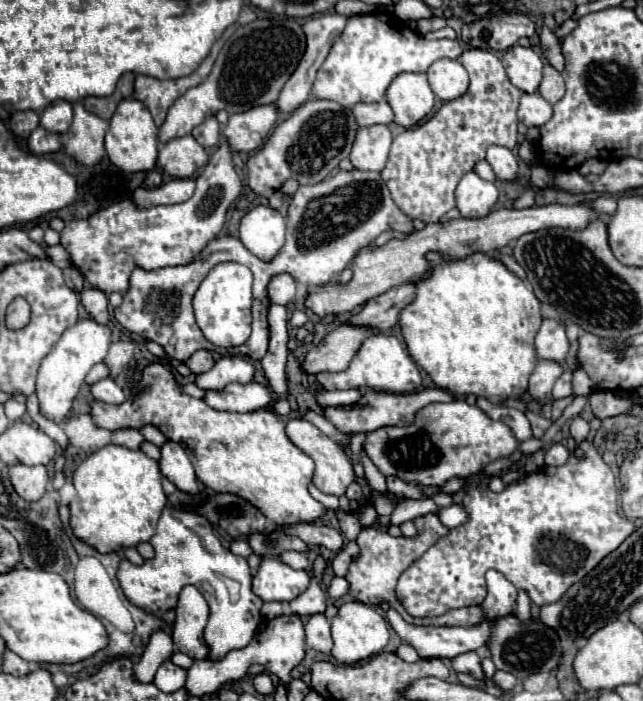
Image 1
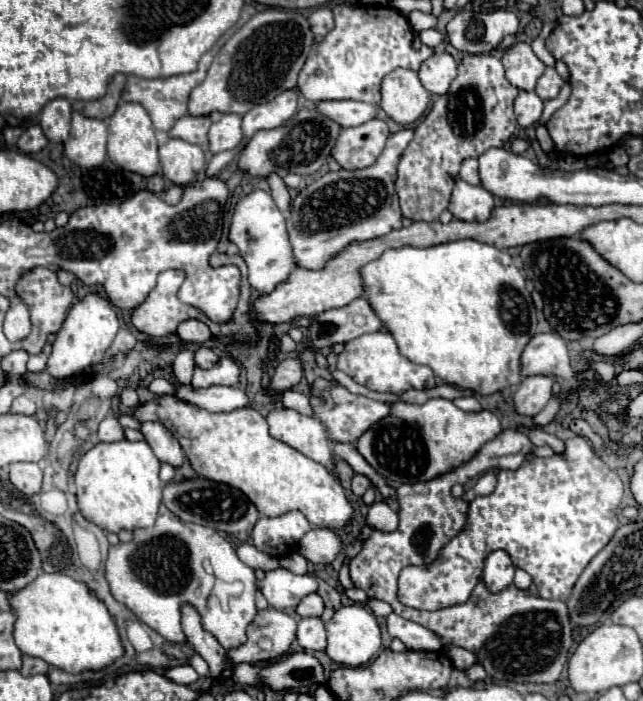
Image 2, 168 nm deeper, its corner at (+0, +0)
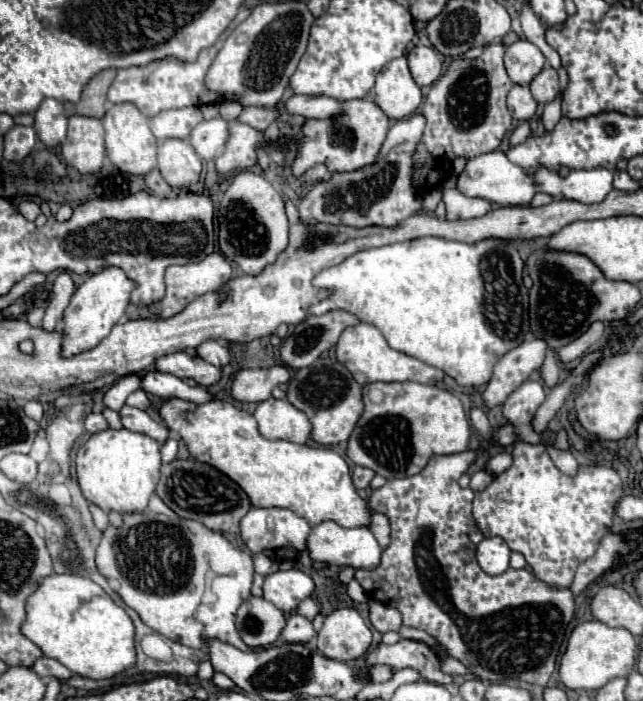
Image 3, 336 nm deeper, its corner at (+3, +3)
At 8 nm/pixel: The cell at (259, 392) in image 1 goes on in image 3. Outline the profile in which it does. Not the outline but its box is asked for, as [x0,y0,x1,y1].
[142,371,216,405]

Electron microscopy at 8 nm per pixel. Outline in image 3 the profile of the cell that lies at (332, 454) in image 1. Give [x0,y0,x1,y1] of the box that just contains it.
[254,399,312,443]

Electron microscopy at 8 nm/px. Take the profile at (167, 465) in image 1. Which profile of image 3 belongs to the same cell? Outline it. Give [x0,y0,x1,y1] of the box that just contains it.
[120,405,170,445]

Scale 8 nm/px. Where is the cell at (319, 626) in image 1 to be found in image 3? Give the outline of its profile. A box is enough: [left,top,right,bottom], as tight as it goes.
[282,613,316,643]

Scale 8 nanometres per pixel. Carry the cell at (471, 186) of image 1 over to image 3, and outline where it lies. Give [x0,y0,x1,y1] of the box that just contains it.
[442,175,492,219]

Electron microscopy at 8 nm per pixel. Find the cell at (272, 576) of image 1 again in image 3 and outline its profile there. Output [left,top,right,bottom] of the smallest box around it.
[264,569,314,611]

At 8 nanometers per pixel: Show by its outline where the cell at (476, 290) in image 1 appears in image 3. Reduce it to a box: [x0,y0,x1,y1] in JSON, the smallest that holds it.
[308,237,530,387]

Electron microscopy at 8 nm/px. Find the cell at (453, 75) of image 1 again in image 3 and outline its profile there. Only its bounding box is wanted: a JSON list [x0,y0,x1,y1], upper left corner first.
[408,45,442,87]

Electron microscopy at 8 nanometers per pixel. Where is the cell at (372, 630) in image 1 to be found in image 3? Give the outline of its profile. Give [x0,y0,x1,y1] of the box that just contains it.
[316,607,372,661]

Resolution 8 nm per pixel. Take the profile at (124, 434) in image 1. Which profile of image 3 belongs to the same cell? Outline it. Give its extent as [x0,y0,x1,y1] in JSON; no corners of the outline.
[84,413,108,435]

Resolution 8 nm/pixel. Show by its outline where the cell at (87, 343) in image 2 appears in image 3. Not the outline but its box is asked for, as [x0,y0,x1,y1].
[60,267,134,357]

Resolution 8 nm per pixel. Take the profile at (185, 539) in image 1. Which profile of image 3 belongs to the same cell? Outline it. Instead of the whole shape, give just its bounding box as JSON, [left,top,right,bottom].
[96,495,254,651]

